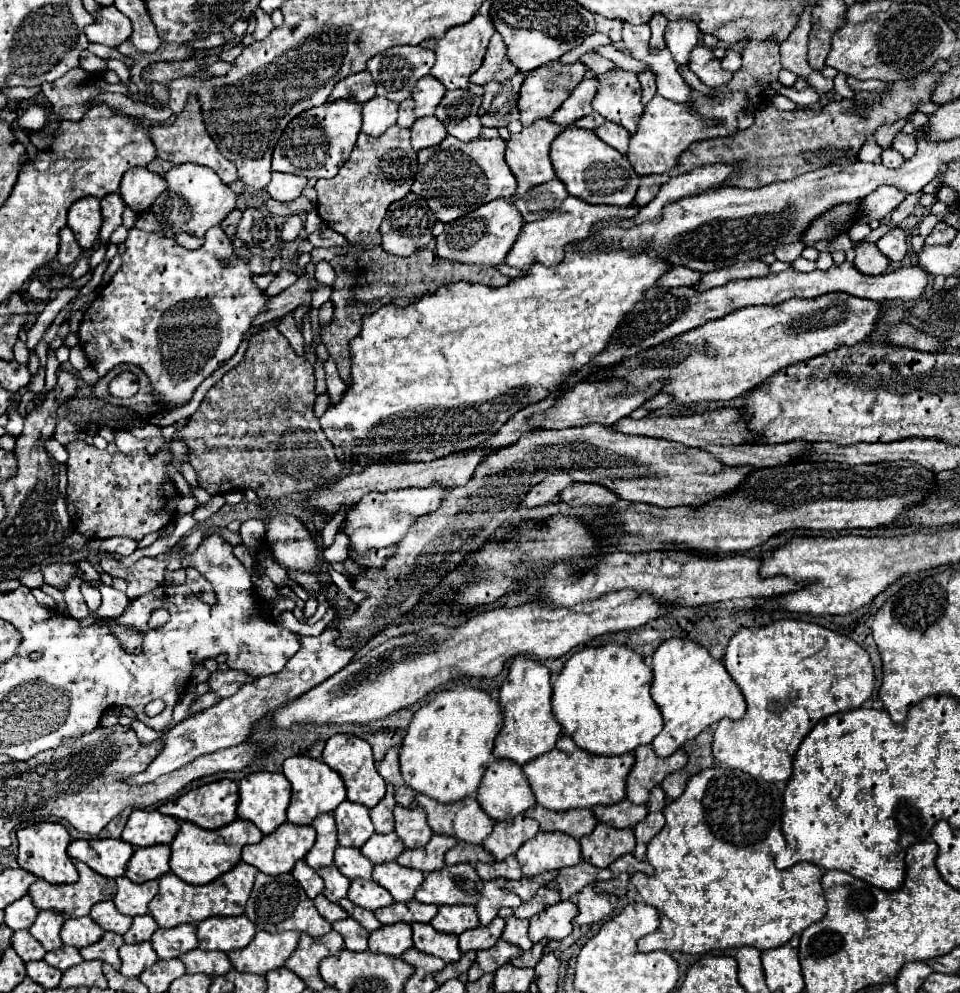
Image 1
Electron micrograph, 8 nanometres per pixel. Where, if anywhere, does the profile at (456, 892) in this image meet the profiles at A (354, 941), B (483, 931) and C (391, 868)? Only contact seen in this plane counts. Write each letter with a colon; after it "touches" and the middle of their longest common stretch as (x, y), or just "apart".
A: apart
B: apart
C: touches (419, 886)

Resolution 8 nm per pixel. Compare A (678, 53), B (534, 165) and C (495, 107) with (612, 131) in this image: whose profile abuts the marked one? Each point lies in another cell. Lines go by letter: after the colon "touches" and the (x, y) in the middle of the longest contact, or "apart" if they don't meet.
A: apart
B: apart
C: apart

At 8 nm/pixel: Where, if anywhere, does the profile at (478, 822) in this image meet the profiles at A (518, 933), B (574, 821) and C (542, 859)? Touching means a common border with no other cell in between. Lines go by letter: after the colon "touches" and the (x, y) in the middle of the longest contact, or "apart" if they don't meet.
A: apart
B: apart
C: apart

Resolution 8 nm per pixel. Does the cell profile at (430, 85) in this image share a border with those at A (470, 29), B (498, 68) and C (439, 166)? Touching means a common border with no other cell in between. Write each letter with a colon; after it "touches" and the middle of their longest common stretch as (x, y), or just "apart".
A: touches (439, 81)
B: apart
C: apart

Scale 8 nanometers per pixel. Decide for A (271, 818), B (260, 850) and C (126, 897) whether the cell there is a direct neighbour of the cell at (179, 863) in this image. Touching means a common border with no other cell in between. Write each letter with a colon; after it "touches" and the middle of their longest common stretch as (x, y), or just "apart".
A: touches (253, 824)
B: touches (248, 844)
C: apart

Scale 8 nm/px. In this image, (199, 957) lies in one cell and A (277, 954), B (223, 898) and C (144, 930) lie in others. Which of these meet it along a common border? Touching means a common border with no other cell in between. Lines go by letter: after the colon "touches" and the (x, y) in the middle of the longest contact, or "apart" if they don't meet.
A: touches (230, 960)
B: apart
C: apart

